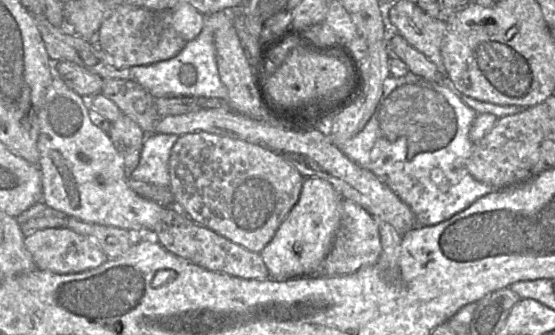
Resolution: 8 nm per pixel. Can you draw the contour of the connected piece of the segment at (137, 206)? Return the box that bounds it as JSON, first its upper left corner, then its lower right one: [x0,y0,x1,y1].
[38,78,168,232]

